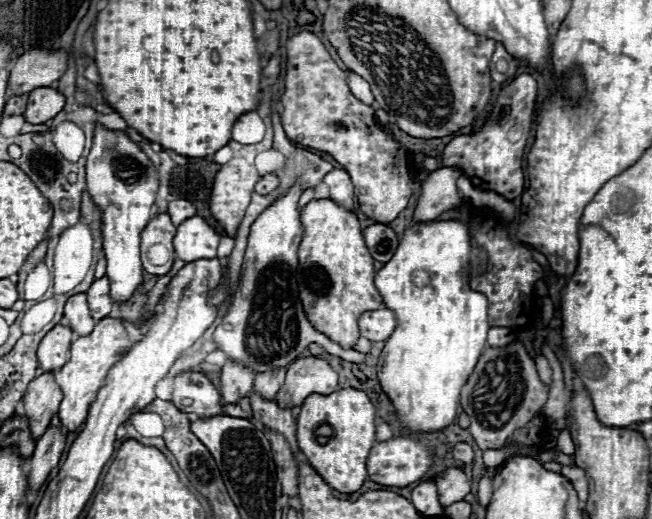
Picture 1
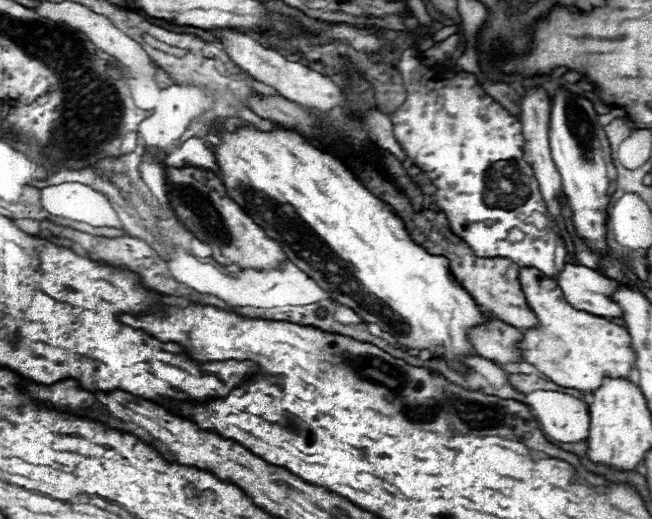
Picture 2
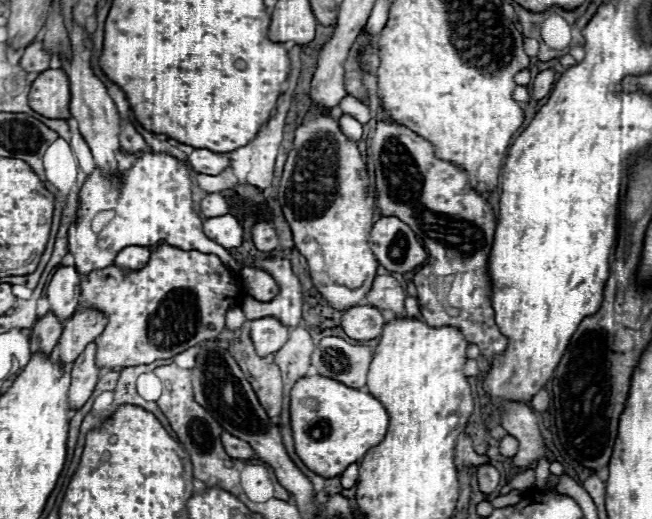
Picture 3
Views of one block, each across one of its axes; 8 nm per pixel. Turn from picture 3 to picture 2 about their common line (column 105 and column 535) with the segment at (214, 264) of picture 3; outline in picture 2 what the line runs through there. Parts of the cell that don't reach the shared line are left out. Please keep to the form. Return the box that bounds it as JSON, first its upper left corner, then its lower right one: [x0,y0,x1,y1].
[518,268,634,394]

